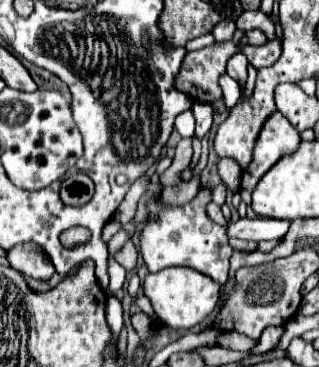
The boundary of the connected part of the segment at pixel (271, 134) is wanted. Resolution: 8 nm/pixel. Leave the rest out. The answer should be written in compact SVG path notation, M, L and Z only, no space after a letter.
M273 112L263 124L259 138L253 148L253 160L241 174L241 188L239 194L245 204L251 204L251 192L255 190L261 176L283 156L293 154L301 144L299 132L291 126L291 122L281 114Z

